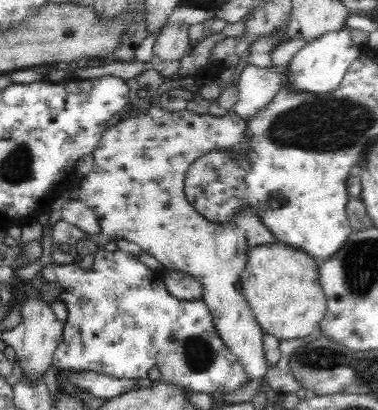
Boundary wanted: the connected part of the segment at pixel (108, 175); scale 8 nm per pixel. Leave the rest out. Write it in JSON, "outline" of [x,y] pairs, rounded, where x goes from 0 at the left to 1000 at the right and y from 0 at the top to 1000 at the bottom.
{"outline":[[[397,246],[392,268],[360,266],[360,280],[341,285],[336,300],[280,310],[246,368],[246,410],[228,429],[209,432],[209,485],[254,522],[265,568],[230,573],[206,554],[161,534],[138,554],[135,585],[138,598],[185,617],[196,610],[201,590],[217,583],[235,580],[265,602],[302,600],[312,583],[333,583],[368,598],[378,617],[392,615],[402,627],[413,627],[423,646],[431,646],[434,661],[466,659],[524,678],[534,693],[534,732],[561,766],[563,790],[582,827],[614,868],[635,883],[651,922],[661,929],[693,929],[706,915],[706,900],[714,898],[696,854],[698,810],[669,771],[646,717],[624,705],[619,690],[635,685],[661,605],[730,595],[730,580],[653,502],[646,502],[614,539],[556,544],[508,505],[489,473],[497,407],[524,383],[571,363],[616,366],[624,371],[624,388],[635,388],[664,363],[667,341],[656,337],[651,315],[656,315],[651,293],[616,266],[603,268],[587,285],[566,285],[553,276],[519,278],[492,263],[458,273],[431,263],[426,251]]]}

